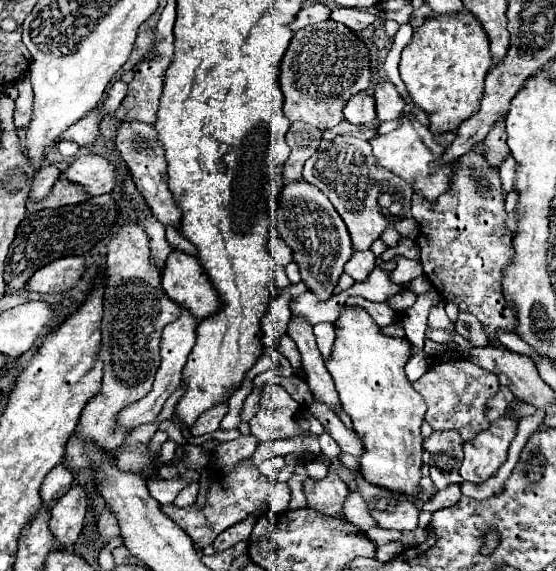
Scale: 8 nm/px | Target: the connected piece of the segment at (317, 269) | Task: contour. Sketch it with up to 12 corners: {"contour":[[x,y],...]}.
{"contour":[[309,182],[277,196],[277,234],[327,300],[353,254],[345,222]]}

